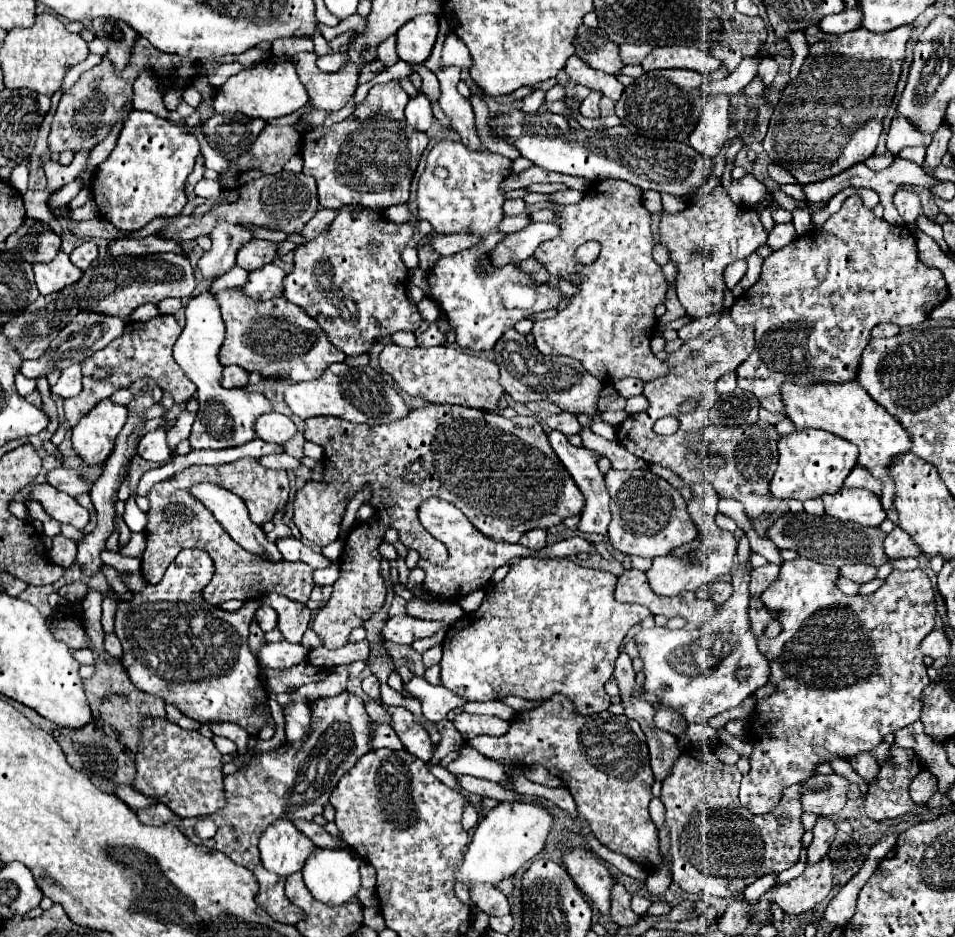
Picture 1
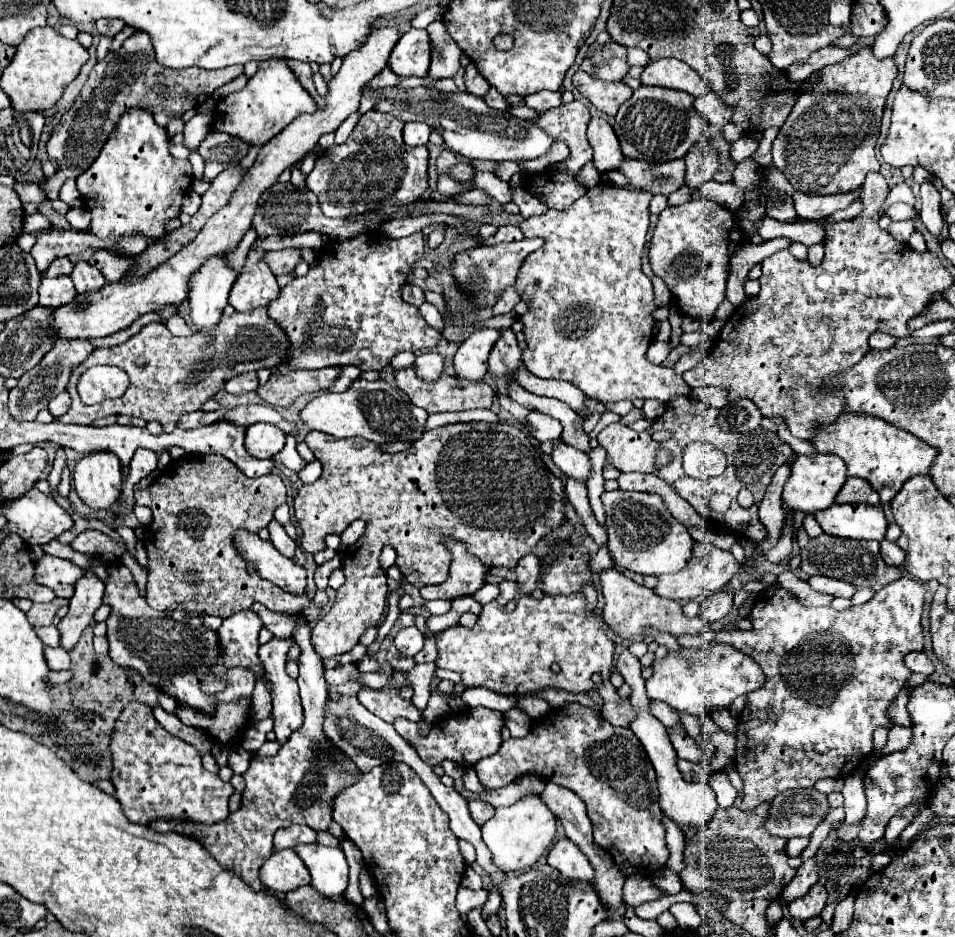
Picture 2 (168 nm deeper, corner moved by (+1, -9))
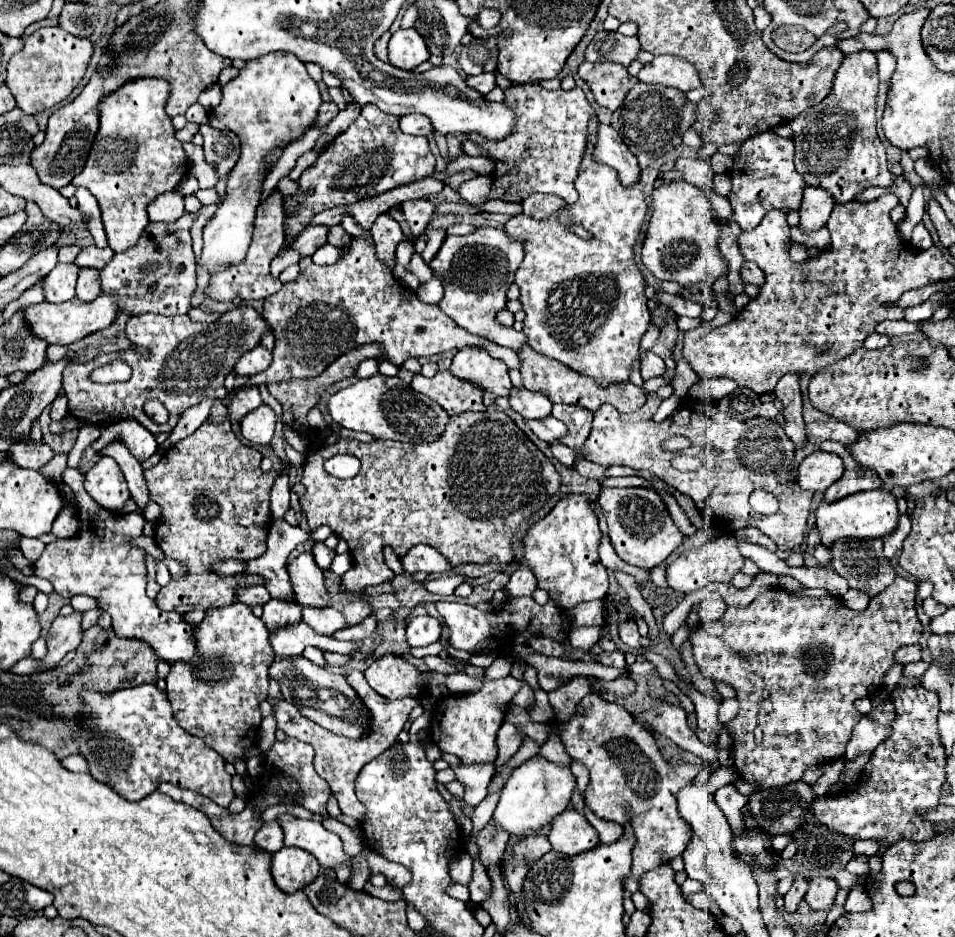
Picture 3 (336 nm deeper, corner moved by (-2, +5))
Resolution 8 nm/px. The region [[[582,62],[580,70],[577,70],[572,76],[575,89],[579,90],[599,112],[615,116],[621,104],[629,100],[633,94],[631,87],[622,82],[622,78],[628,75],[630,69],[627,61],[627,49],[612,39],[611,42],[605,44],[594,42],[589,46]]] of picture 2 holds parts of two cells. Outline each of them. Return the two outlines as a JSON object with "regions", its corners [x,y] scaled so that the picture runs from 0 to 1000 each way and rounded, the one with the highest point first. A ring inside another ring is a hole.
{"regions":[[[[641,42],[640,45],[634,47],[625,45],[619,47],[609,66],[607,75],[627,85],[638,88],[651,86],[660,74],[657,65],[657,52]]],[[[604,75],[599,82],[602,95],[606,96],[627,120],[637,124],[644,124],[650,111],[659,107],[663,100],[661,93],[651,86],[627,85],[610,75]]]]}

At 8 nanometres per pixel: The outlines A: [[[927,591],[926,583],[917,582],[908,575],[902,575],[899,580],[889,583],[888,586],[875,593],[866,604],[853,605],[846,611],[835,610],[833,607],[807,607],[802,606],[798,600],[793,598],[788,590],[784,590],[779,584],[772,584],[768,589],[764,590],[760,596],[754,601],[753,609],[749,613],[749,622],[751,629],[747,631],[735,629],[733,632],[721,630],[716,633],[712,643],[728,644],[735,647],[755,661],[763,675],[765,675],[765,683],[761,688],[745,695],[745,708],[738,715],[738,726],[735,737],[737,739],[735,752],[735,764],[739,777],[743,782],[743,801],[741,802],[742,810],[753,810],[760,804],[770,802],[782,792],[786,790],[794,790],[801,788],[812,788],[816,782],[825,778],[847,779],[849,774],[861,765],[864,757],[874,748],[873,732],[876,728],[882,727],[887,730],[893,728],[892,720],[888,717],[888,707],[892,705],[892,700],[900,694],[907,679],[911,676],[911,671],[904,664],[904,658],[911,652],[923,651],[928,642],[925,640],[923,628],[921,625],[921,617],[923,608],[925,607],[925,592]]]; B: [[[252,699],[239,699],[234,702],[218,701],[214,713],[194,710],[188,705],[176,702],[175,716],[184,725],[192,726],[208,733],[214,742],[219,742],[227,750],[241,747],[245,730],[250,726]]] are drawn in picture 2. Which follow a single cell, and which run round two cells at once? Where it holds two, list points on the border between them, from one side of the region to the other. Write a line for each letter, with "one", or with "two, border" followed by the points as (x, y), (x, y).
A: one
B: one

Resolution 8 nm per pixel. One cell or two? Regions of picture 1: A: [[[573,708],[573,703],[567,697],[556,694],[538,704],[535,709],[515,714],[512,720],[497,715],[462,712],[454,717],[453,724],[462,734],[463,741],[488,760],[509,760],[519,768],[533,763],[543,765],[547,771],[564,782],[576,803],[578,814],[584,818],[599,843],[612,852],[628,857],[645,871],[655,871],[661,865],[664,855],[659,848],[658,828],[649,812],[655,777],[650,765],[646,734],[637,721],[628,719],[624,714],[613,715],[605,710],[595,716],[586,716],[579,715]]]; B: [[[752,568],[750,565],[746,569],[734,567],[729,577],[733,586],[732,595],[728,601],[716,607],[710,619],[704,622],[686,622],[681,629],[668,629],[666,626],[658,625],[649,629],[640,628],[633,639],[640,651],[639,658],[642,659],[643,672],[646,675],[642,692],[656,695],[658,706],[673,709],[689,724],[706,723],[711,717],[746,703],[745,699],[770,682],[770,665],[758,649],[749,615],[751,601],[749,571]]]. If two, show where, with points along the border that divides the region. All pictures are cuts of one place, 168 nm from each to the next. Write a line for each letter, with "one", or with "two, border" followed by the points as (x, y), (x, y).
A: two, border (511, 720), (507, 731), (499, 736), (484, 733), (478, 734), (466, 741)
B: one

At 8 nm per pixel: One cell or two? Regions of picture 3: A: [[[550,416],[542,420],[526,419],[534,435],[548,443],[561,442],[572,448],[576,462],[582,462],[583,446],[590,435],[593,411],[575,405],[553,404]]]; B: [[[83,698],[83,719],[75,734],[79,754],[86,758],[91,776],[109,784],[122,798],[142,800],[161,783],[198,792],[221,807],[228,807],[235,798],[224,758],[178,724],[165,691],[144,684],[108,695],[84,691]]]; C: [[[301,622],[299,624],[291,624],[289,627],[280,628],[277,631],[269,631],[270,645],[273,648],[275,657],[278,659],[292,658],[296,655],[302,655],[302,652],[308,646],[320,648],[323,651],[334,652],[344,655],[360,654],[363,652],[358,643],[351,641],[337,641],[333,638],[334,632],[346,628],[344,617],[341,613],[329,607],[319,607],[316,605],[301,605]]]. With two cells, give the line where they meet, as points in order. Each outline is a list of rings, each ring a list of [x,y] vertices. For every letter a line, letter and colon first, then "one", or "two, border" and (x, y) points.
A: two, border (550, 415), (559, 419), (567, 428), (566, 436), (559, 441)
B: one
C: two, border (301, 622), (305, 622), (317, 634), (332, 637)

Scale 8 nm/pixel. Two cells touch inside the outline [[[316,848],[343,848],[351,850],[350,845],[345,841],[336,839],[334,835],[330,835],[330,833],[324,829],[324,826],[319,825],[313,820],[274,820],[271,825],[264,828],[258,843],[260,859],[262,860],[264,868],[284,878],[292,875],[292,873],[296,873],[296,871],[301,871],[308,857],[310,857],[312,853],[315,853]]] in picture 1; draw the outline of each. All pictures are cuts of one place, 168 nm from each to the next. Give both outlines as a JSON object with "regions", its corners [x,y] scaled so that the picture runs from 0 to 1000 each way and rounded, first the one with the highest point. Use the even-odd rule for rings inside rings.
{"regions":[[[[301,874],[287,875],[276,884],[270,900],[276,926],[297,937],[315,930],[331,905],[331,901],[312,886],[307,875]]],[[[307,875],[308,880],[313,887],[316,887],[320,893],[331,901],[332,905],[336,906],[351,906],[359,905],[368,907],[366,902],[364,902],[358,895],[352,895],[350,891],[346,891],[339,882],[334,880],[328,875]]]]}

